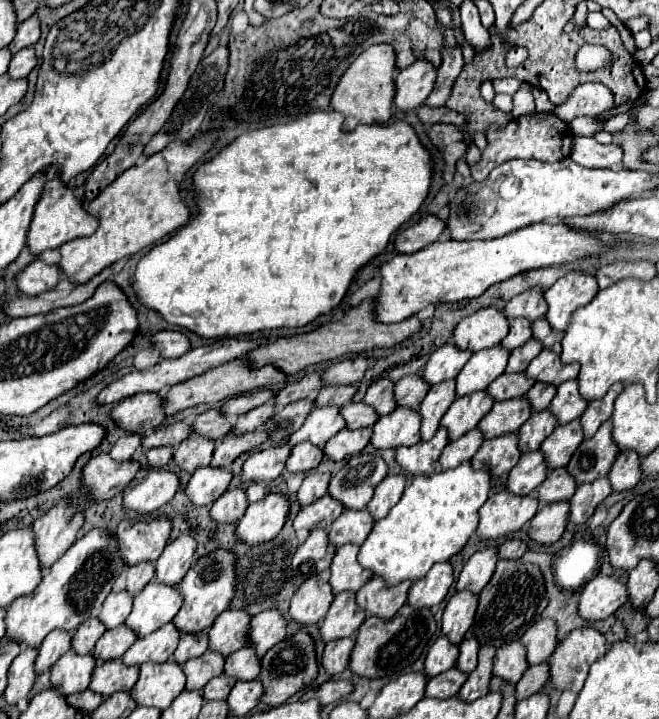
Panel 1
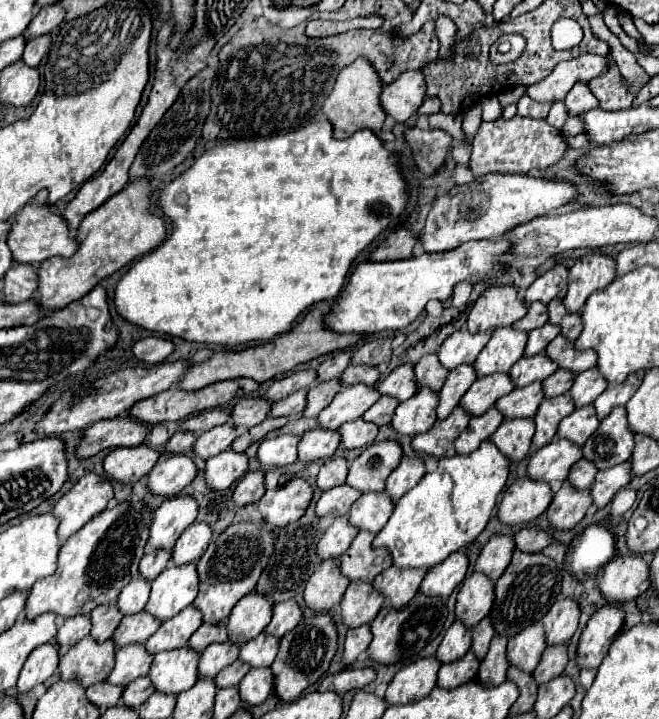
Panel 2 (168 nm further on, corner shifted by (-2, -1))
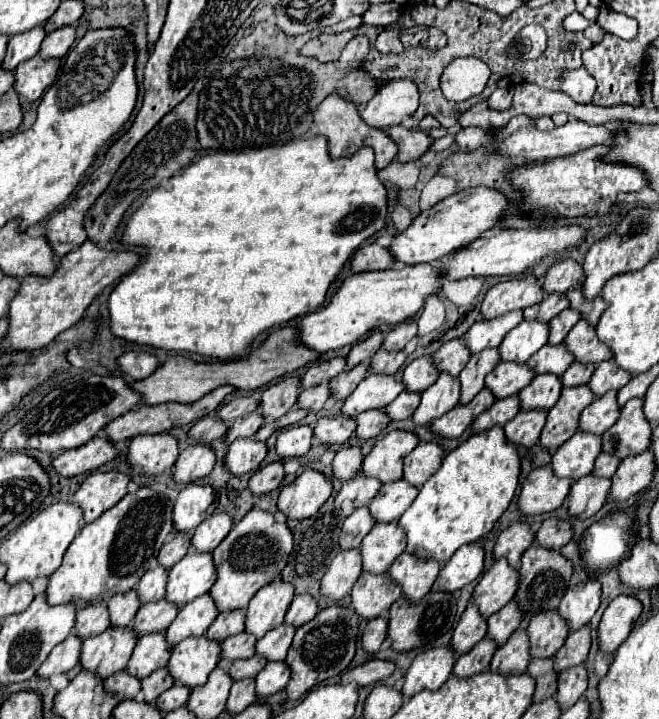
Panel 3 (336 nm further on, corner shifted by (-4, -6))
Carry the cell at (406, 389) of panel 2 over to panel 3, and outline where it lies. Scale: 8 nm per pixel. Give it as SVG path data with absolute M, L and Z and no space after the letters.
M421 356L421 358L415 358L403 370L403 382L407 384L407 390L411 390L411 392L423 392L423 390L427 390L439 378L439 374L441 372L435 368L433 358Z

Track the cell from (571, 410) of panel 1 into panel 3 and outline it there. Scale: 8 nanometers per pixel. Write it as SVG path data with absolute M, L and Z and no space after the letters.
M611 358L611 360L605 360L603 364L597 364L589 386L595 392L595 396L603 396L609 390L623 388L629 380L631 380L631 374L625 372L623 368L617 368L617 362Z

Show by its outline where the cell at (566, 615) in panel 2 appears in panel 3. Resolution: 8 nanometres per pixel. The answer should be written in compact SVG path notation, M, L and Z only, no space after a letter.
M597 578L575 582L567 588L561 598L559 614L567 620L571 630L585 626L599 608L601 600L601 584Z

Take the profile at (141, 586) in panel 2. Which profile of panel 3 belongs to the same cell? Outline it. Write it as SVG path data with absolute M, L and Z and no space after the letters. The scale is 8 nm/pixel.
M157 564L153 570L145 572L145 576L137 586L141 602L161 600L165 596L165 586L167 586L167 568Z

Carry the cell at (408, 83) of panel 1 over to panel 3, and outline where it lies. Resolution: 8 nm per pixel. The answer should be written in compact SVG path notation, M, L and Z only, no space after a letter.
M393 80L383 84L359 116L373 128L385 130L391 124L401 124L417 110L417 86L411 80Z

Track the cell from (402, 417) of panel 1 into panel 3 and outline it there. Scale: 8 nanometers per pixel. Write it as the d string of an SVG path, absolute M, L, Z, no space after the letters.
M441 372L437 382L431 384L421 396L423 396L421 404L413 414L413 422L417 426L431 424L431 420L443 416L443 412L449 412L459 404L459 396L461 396L459 378Z

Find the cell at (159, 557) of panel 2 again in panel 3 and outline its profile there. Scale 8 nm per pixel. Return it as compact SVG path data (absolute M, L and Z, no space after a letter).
M175 532L173 538L161 548L157 562L165 564L165 568L171 568L189 552L189 548L191 548L191 534L189 532Z

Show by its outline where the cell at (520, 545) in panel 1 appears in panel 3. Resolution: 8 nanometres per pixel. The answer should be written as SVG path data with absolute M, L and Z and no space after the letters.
M547 518L543 522L543 526L537 530L537 538L535 542L539 546L551 548L551 550L559 550L563 548L569 540L573 538L573 528L567 520L561 518Z

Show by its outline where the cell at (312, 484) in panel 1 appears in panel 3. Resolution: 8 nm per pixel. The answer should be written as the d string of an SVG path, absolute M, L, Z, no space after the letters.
M359 446L341 448L333 460L333 474L341 480L351 480L351 476L361 474L363 470L363 452Z

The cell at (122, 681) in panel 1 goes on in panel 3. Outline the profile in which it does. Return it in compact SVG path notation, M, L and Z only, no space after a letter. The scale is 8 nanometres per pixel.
M165 632L145 634L137 640L137 646L127 664L127 670L137 678L145 678L153 670L167 666L171 650L173 646L169 646L169 642L165 640Z

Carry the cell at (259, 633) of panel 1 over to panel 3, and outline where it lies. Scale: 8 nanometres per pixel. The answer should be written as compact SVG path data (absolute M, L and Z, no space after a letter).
M299 594L299 596L295 596L293 604L289 606L287 616L285 616L285 622L289 622L295 628L299 628L305 622L311 622L317 612L319 612L317 600L311 594Z

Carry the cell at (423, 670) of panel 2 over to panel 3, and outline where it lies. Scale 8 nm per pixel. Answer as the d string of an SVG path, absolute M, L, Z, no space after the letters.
M439 646L421 652L407 670L403 696L411 698L421 690L439 690L451 676L453 666L455 652L451 646Z

